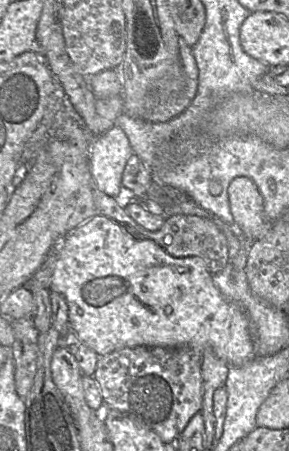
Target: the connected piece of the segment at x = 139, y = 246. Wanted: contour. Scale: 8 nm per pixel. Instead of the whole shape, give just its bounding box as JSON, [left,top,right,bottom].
[51,216,256,367]

